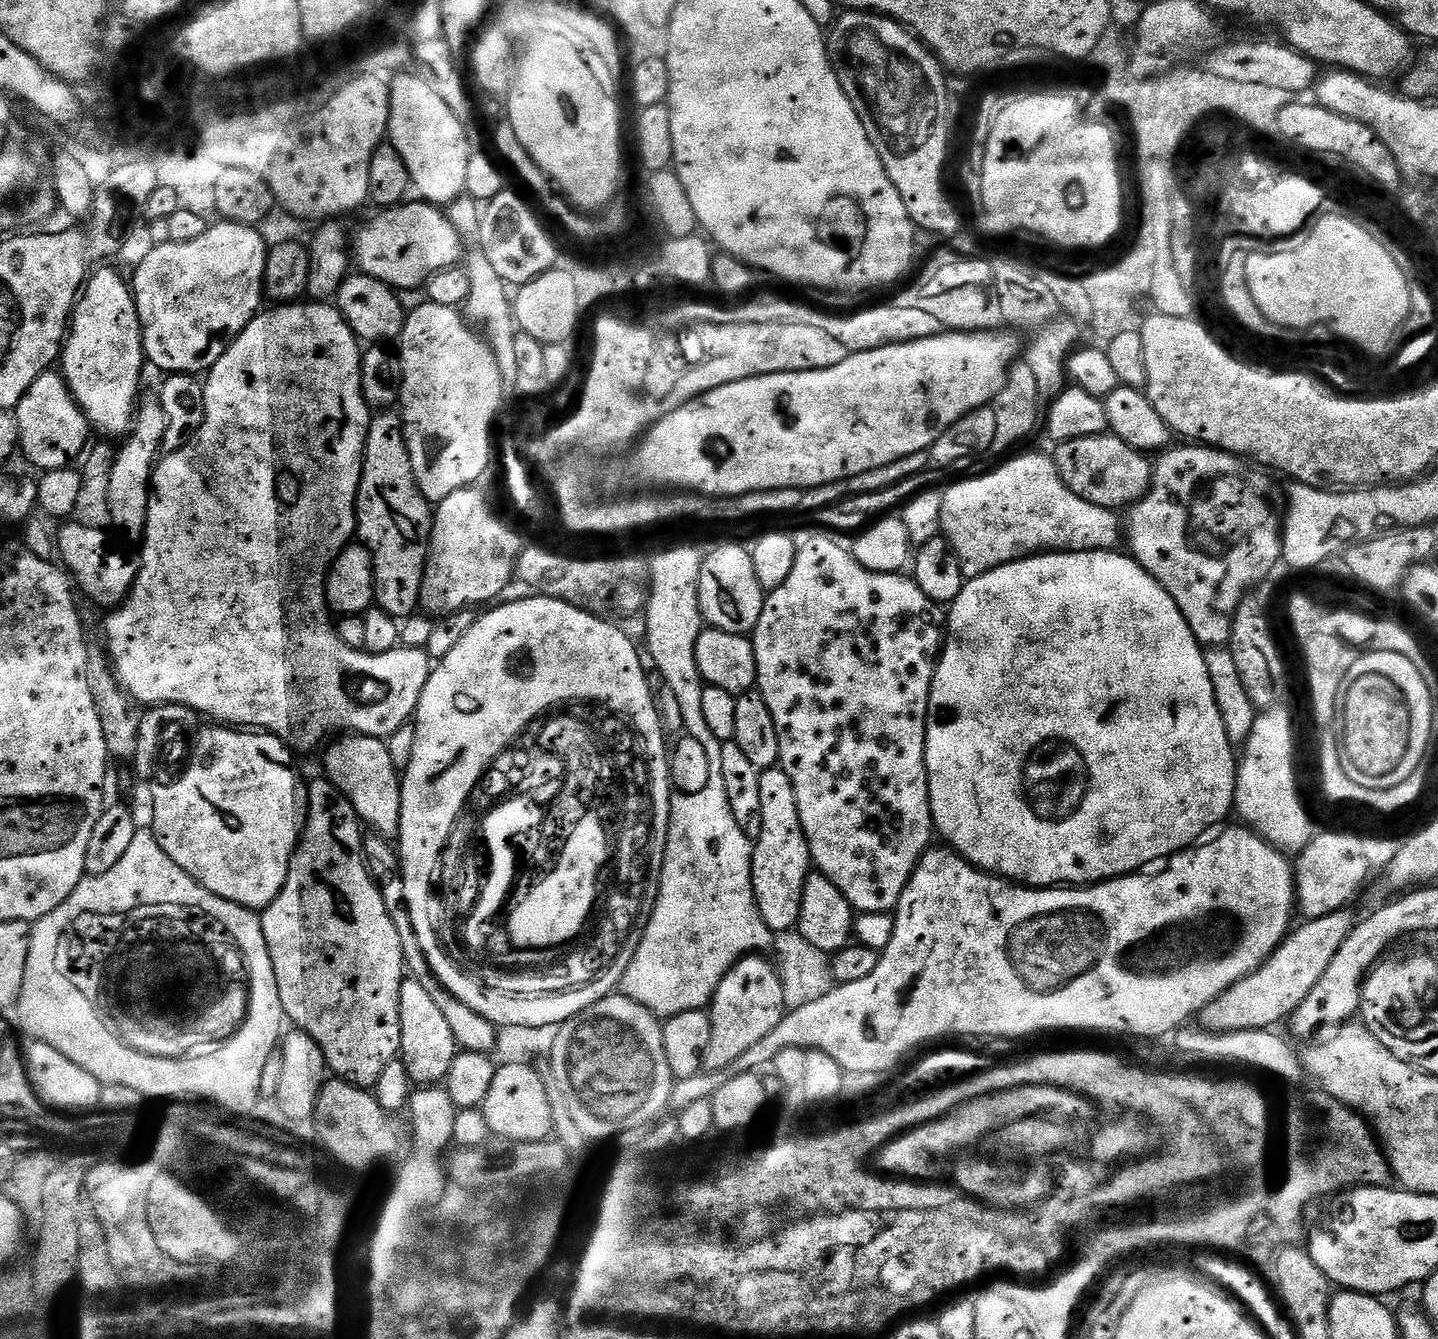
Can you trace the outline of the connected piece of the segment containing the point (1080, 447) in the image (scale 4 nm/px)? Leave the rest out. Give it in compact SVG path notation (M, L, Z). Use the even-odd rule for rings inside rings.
M1111 433L1061 441L1056 448L1052 457L1067 488L1094 505L1125 509L1141 500L1152 484L1151 459Z

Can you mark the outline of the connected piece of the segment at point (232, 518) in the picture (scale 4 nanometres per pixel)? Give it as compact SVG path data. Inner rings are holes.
M288 302L273 308L276 308L273 312L264 310L256 315L246 330L236 336L226 354L222 354L216 365L208 369L204 380L206 418L195 440L173 451L176 452L173 456L165 455L159 461L154 472L154 505L146 524L148 534L144 538L144 553L141 551L138 556L140 572L136 576L136 585L123 604L107 613L104 636L108 639L106 655L112 671L116 673L116 680L137 705L181 704L193 713L205 712L216 719L213 721L228 726L270 732L300 753L312 752L316 747L319 749L337 734L381 738L393 736L403 724L415 717L422 690L434 664L423 648L397 646L384 653L357 650L346 646L336 632L328 595L324 593L324 583L328 581L328 572L336 561L336 555L348 547L358 532L356 496L360 492L360 479L364 473L368 429L374 419L368 399L364 396L360 373L362 344L352 333L339 307L331 303Z

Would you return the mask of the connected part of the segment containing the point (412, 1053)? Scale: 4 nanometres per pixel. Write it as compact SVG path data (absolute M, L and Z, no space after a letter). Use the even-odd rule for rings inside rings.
M406 978L399 992L400 1054L404 1061L408 1077L416 1086L436 1086L447 1077L454 1062L458 1045L442 1010L435 1005L430 994L422 985Z

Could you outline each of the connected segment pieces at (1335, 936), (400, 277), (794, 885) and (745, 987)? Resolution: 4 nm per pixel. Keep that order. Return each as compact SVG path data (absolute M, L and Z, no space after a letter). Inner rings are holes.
M1351 911L1326 914L1317 920L1308 920L1304 925L1293 927L1276 948L1276 951L1246 978L1242 978L1214 1002L1199 1013L1198 1020L1207 1031L1249 1032L1255 1028L1271 1029L1279 1020L1287 1021L1292 1012L1318 986L1318 978L1326 974L1326 966L1334 962L1334 954L1346 942L1354 927Z
M401 202L379 213L377 220L372 220L360 233L354 236L354 264L363 275L374 276L377 280L397 290L403 288L420 288L427 285L428 279L447 268L457 267L466 256L466 240L460 236L451 222L447 211L427 202L408 204Z
M765 768L760 773L762 782L762 834L752 850L752 889L756 905L772 933L790 931L800 922L802 890L813 867L812 851L798 814L798 798L784 769Z
M753 954L742 960L722 978L718 990L712 996L710 1015L712 1029L710 1030L710 1046L706 1046L704 1068L707 1071L723 1073L734 1058L742 1058L750 1046L755 1046L761 1038L766 1038L778 1022L782 1022L786 1011L786 1001L783 997L783 982L777 965L763 960L763 955Z

